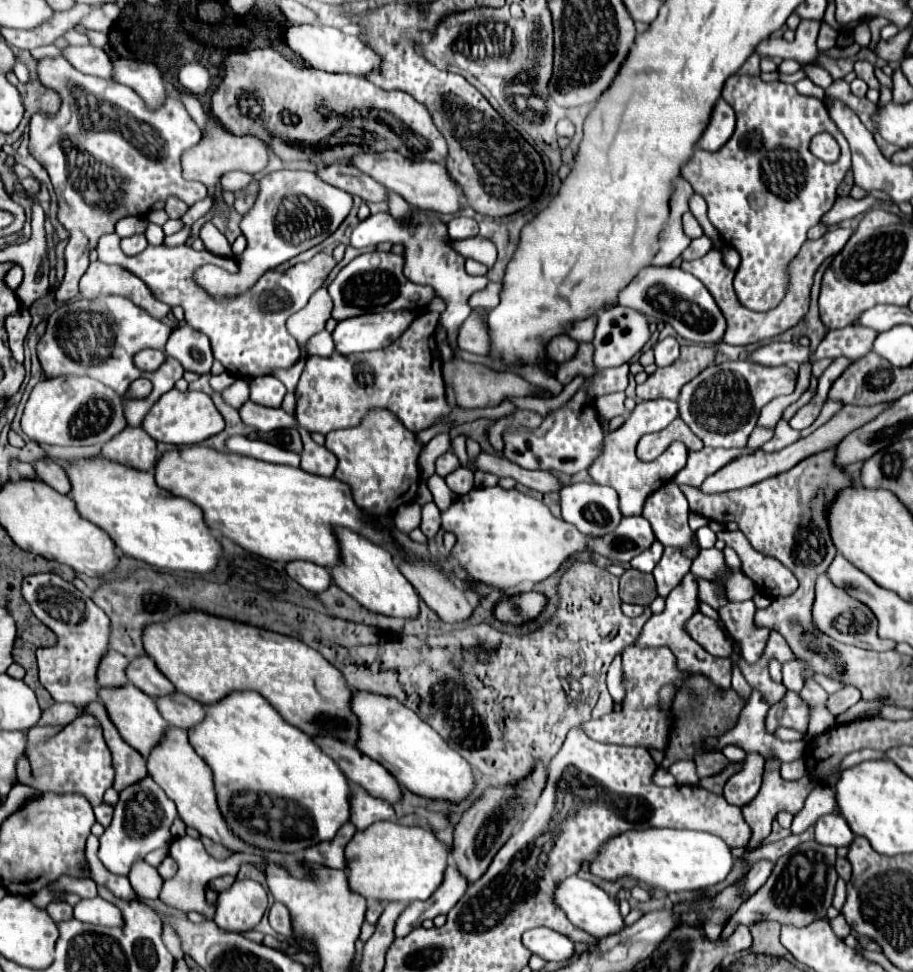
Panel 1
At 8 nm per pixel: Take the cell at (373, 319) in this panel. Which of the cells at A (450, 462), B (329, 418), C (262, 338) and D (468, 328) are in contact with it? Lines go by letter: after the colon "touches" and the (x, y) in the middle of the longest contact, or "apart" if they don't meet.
A: apart
B: touches (378, 348)
C: apart
D: apart

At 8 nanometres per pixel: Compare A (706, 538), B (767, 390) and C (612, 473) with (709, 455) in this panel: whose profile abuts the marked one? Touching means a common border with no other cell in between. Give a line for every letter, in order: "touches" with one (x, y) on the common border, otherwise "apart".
A: apart
B: touches (724, 447)
C: touches (683, 467)

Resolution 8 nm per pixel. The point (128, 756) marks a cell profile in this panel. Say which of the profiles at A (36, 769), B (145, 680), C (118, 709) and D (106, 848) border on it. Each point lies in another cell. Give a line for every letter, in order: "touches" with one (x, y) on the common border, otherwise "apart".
A: touches (106, 743)
B: apart
C: touches (119, 732)
D: touches (133, 784)

